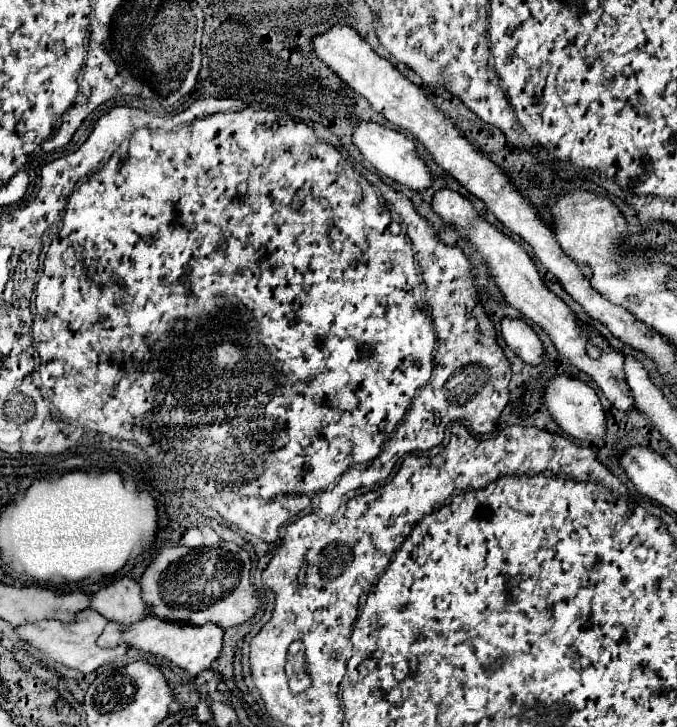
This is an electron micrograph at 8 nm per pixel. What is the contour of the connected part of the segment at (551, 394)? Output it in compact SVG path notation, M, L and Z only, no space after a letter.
M554 375L546 381L542 399L544 399L544 407L548 409L552 419L558 423L558 427L564 429L564 433L568 433L576 439L586 439L586 441L604 435L606 419L604 419L602 403L600 403L596 391L592 387L588 387L584 381L568 377L568 375Z

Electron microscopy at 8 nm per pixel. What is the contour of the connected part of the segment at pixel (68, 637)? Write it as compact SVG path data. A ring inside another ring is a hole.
M84 609L84 611L76 613L76 619L70 621L70 623L58 621L58 619L42 619L42 621L36 621L36 623L22 623L14 631L16 631L20 641L24 641L30 647L44 653L46 659L50 659L54 663L60 663L64 667L82 671L82 673L92 673L98 667L102 667L106 661L110 661L114 657L120 657L128 651L128 647L124 647L124 645L118 645L116 649L100 649L96 645L96 639L104 631L106 623L108 621L102 615L98 615L96 611Z

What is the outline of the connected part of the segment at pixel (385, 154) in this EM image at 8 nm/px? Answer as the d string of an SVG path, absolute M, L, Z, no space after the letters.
M356 119L352 125L352 143L362 153L362 157L368 163L372 163L388 179L398 181L410 189L416 189L416 191L424 191L432 185L432 175L430 175L426 163L420 159L414 141L410 137L406 137L404 133L384 127L384 125L378 125L374 121Z

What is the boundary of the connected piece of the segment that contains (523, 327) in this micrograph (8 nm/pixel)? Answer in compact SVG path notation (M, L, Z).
M502 317L500 321L502 327L502 337L506 345L526 363L538 365L542 361L542 343L534 329L524 321L524 319L514 319L514 317Z

